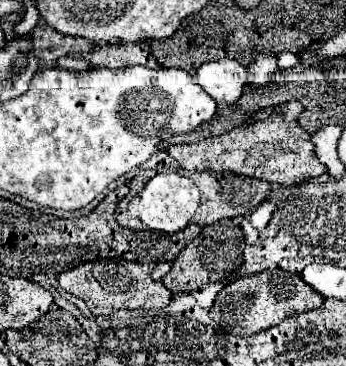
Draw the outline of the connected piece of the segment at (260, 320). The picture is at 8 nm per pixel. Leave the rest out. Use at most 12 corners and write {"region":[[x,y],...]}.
{"region":[[275,268],[227,284],[209,316],[253,336],[321,308],[301,276]]}

